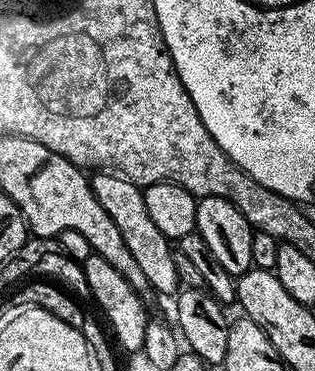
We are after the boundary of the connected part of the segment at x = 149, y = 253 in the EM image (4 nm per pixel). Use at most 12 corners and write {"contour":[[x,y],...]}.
{"contour":[[118,173],[90,180],[156,296],[181,284],[173,243],[143,188]]}

